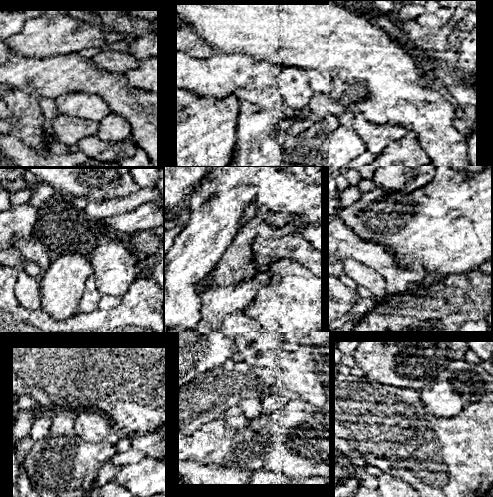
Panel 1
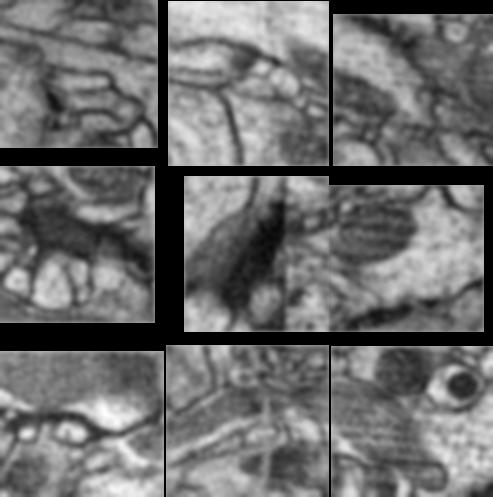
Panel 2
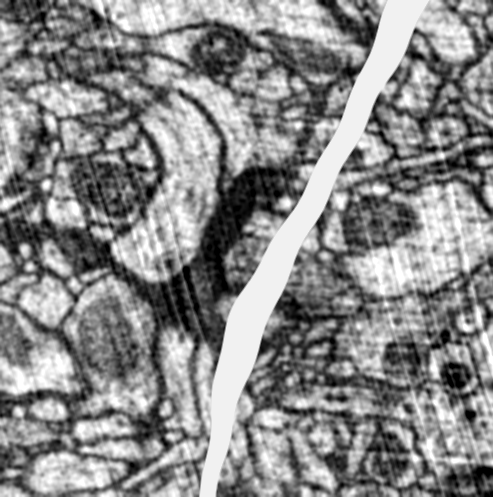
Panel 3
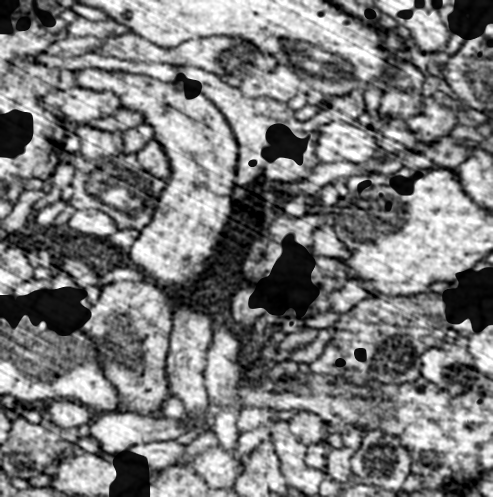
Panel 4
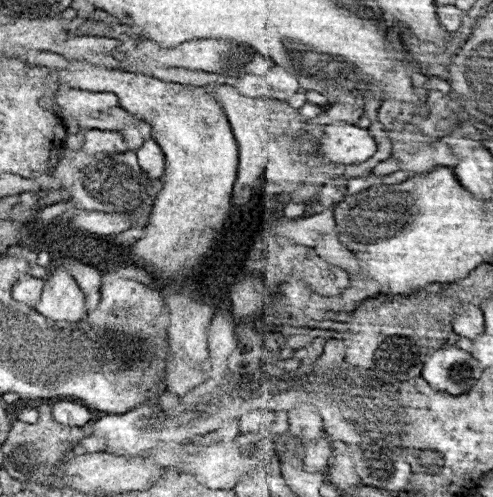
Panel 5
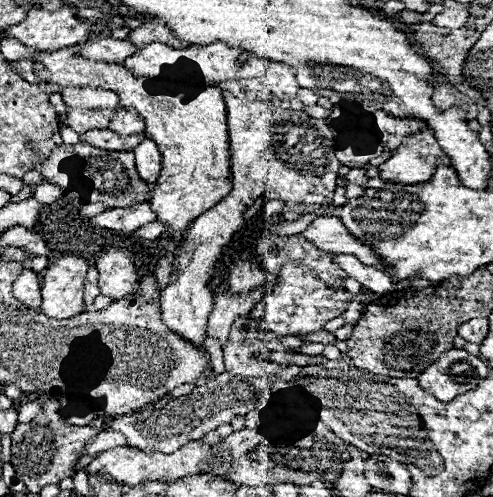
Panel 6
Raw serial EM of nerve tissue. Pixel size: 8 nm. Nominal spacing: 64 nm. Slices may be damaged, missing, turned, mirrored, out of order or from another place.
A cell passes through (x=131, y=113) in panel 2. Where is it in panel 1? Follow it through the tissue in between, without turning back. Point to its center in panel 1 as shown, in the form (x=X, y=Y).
(x=114, y=127)

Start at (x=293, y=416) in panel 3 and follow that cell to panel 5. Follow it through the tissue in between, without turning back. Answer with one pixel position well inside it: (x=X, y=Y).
(x=254, y=422)

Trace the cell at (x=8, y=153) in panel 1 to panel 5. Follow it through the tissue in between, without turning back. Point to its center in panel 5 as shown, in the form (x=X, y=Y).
(x=116, y=185)

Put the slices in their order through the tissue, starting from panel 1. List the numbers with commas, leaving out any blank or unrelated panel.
1, 6, 2, 5, 4, 3

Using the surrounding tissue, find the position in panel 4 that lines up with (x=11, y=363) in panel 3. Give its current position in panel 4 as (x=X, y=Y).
(x=26, y=368)

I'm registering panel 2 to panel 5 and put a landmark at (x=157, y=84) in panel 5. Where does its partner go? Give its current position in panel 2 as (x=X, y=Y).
(x=151, y=66)

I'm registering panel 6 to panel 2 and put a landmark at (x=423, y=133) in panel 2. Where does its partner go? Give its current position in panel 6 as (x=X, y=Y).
(x=419, y=119)

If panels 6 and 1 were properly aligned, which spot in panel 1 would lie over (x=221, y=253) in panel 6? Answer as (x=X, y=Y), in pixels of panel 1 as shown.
(x=213, y=254)

